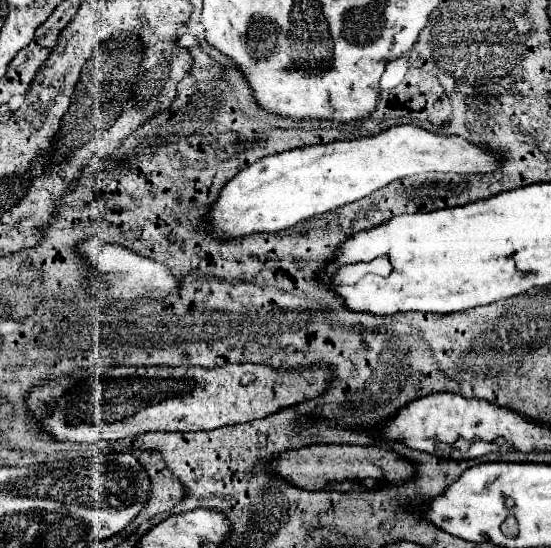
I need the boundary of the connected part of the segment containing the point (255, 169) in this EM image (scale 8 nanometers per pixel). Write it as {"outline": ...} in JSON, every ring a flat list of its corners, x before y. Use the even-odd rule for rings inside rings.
{"outline":[[391,126,389,130,357,140,341,140,265,156,241,170,225,184,207,222,219,238,237,238,255,232,279,232,311,216,325,214,369,196,393,180,423,172,491,172,499,158,459,136,437,136,419,126]]}

